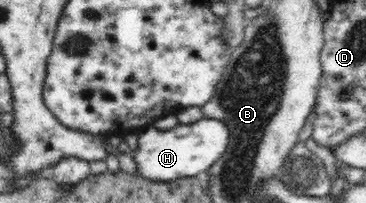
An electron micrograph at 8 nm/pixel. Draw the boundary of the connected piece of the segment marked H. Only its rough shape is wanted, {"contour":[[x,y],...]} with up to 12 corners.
{"contour":[[205,116],[147,126],[132,154],[153,181],[196,177],[225,153],[230,131]]}

